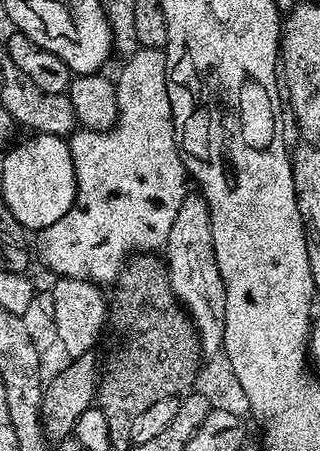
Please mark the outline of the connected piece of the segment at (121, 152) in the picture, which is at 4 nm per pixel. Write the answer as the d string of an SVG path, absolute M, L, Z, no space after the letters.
M131 61L123 67L115 83L119 121L110 131L79 129L70 136L72 163L75 166L75 203L59 221L40 230L39 259L56 276L64 279L88 279L100 285L114 284L124 263L136 253L155 253L167 242L169 229L188 195L189 176L179 149L177 128L171 120L167 92L167 73L162 62L143 63L139 71Z

